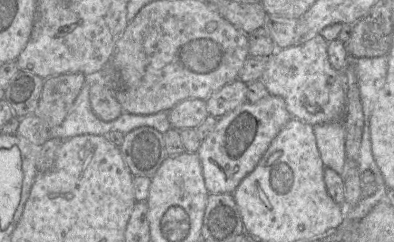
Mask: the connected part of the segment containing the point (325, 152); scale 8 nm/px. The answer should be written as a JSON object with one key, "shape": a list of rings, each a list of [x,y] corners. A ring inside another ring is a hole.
{"shape":[[[343,122],[316,124],[313,130],[323,164],[341,174],[346,162]]]}

